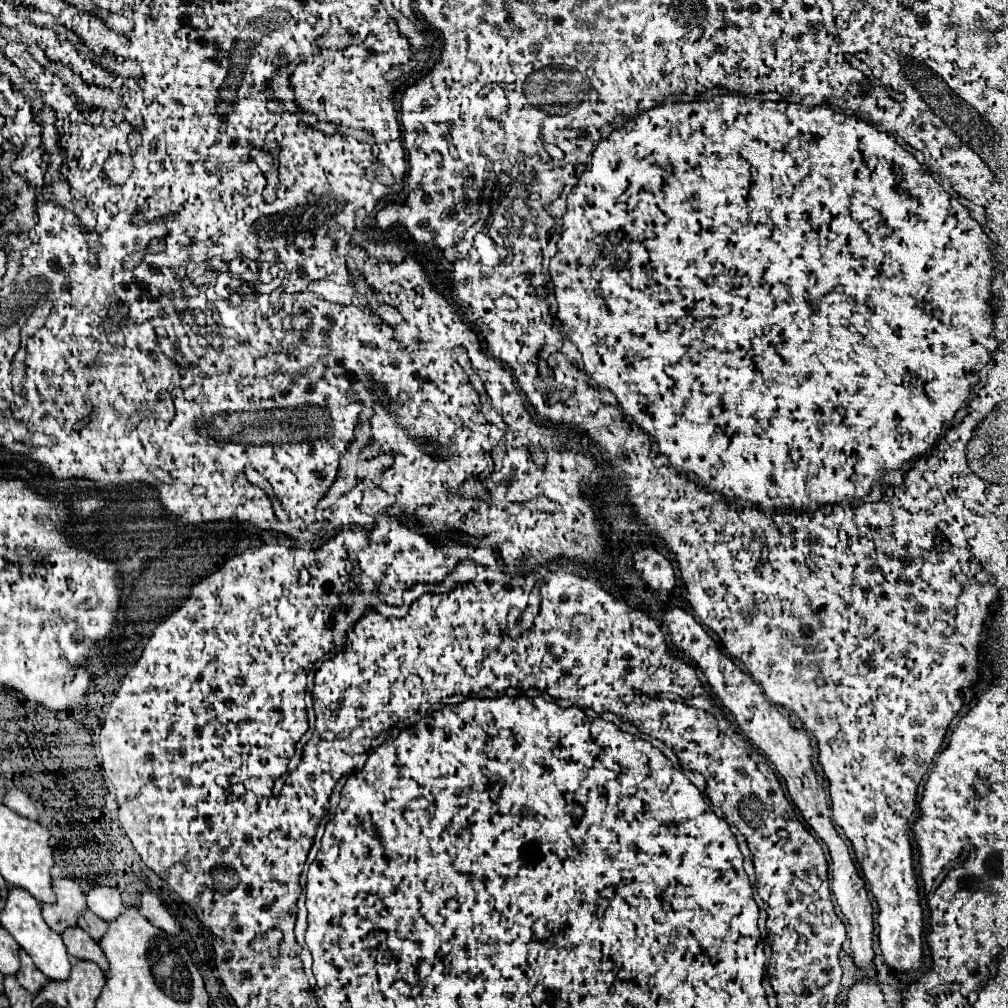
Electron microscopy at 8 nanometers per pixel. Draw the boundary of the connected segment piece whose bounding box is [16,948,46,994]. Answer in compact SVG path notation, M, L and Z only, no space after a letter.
M20 948L20 972L16 972L16 978L30 994L36 994L40 986L46 982L46 976L32 964L32 958L22 948Z

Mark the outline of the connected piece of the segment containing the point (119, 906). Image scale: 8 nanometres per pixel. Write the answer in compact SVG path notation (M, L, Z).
M92 886L86 896L88 908L106 922L118 918L124 912L124 904L116 886Z

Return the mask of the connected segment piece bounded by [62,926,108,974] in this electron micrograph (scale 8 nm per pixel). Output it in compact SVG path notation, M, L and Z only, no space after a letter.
M72 926L68 930L62 932L62 940L68 948L68 954L72 958L78 958L78 960L92 960L96 962L104 974L108 974L108 962L106 962L106 956L104 952L100 950L100 946L78 926Z

